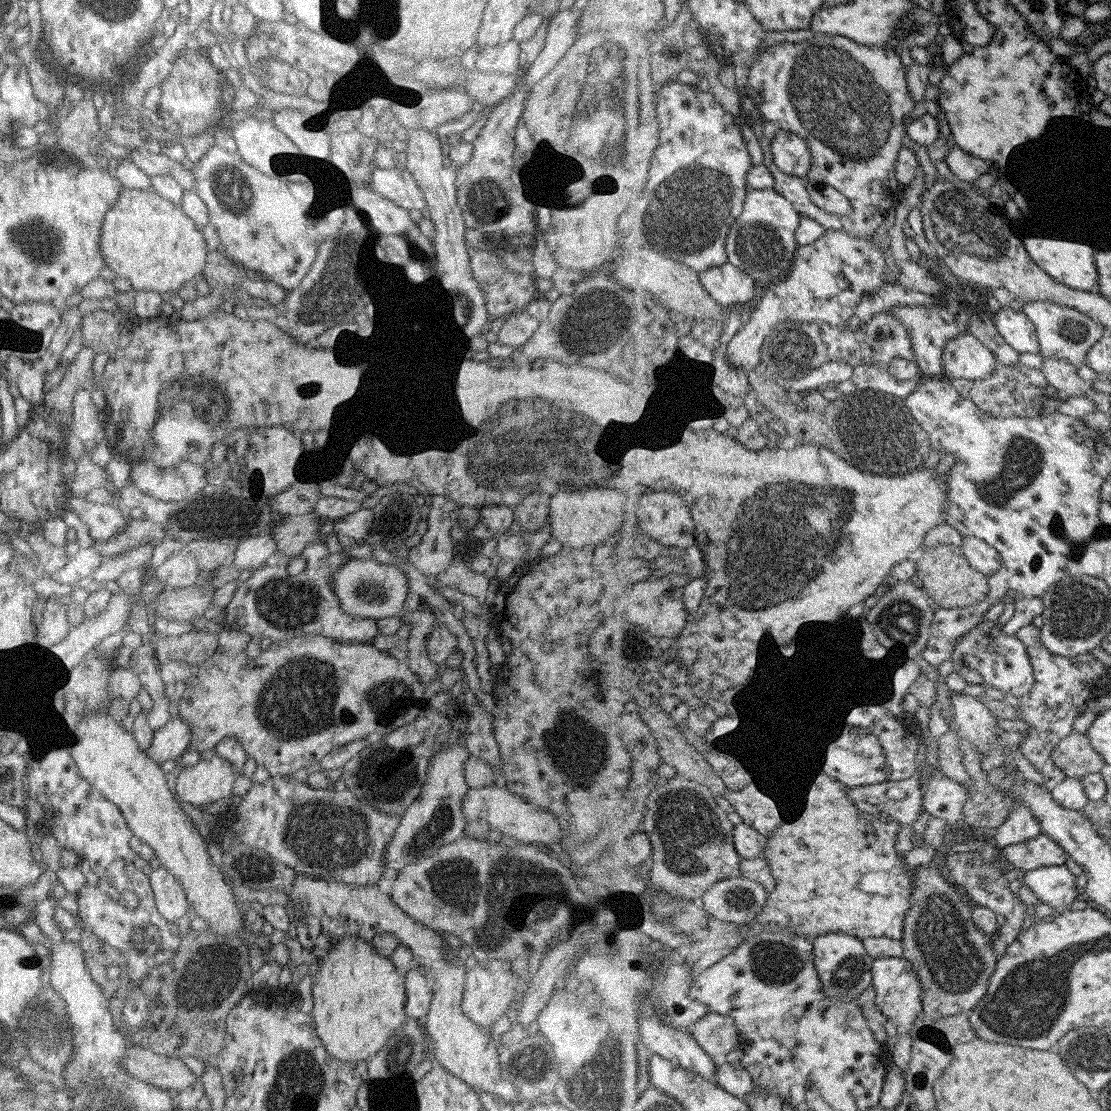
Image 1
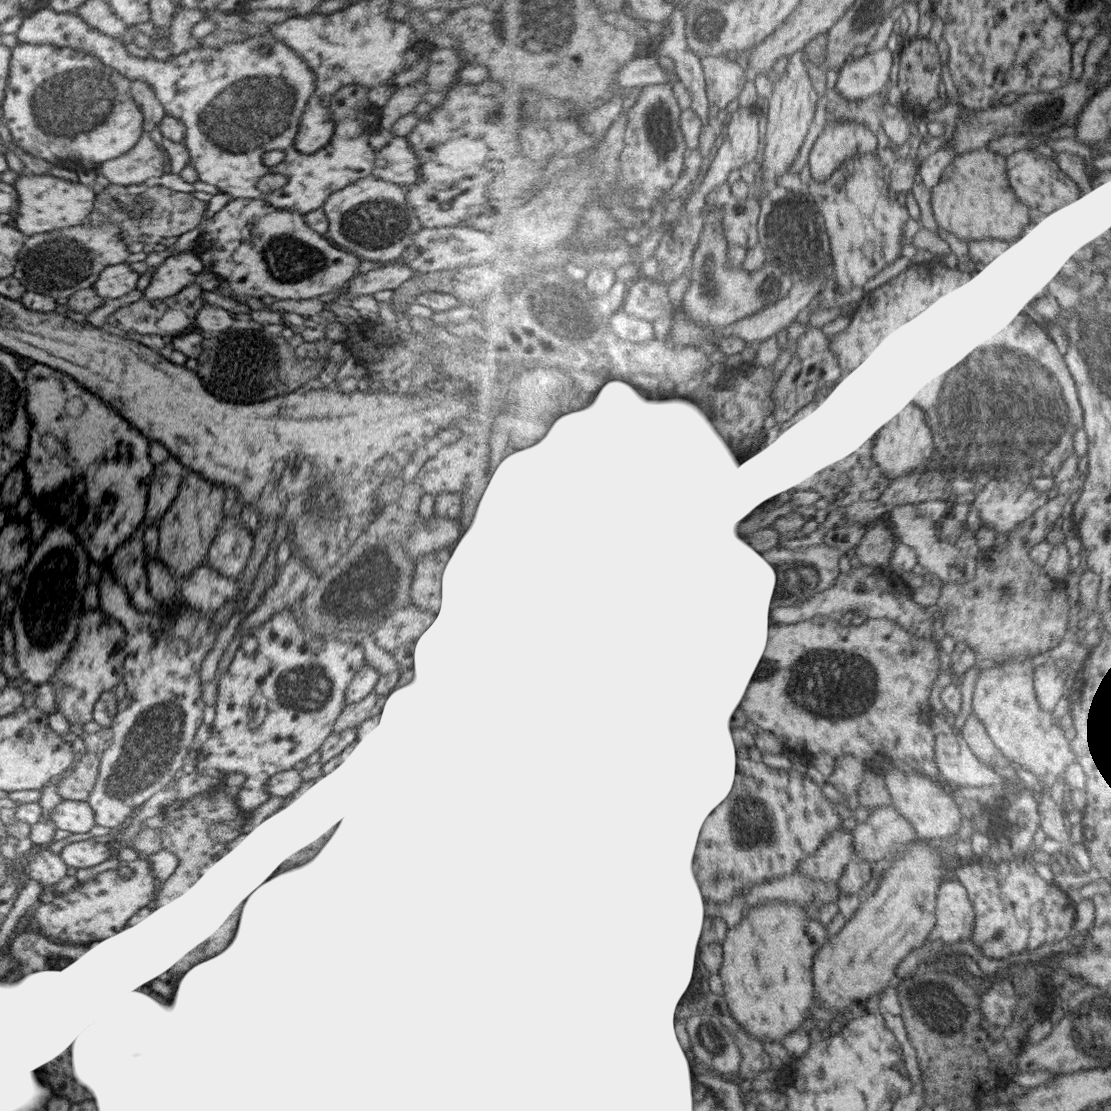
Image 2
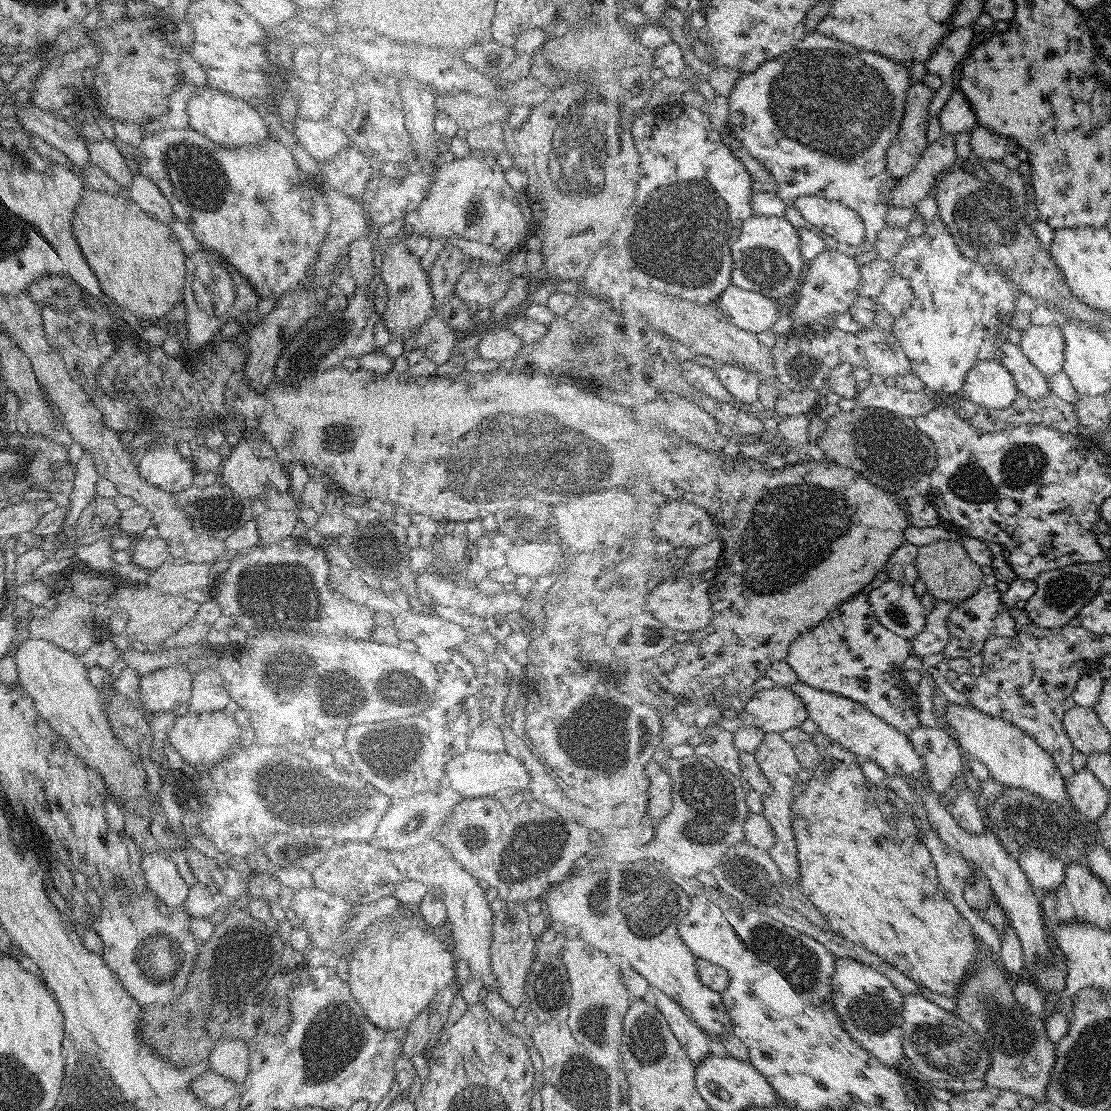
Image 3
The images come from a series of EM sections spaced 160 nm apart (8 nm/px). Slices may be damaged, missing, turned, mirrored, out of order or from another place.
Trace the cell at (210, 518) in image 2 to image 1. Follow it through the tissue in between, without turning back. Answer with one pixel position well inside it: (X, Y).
(951, 582)

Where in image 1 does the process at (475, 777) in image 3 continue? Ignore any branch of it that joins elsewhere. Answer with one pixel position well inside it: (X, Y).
(528, 824)

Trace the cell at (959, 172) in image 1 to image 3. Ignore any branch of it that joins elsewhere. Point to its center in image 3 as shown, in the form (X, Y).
(984, 143)

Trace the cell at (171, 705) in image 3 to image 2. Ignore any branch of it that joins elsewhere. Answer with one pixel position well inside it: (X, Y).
(957, 760)

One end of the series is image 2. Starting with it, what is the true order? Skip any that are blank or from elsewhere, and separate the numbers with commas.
2, 1, 3

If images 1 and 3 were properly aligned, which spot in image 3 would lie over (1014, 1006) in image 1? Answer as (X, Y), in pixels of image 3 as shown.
(1072, 1078)

